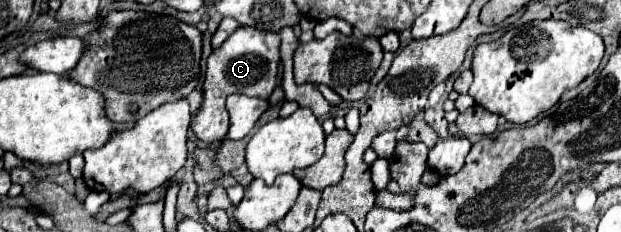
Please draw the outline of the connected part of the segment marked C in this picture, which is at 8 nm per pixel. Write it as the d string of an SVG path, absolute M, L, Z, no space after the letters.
M240 27L222 43L222 47L212 51L212 55L208 57L208 71L204 81L204 103L192 121L192 129L198 139L210 143L210 141L222 141L226 137L226 131L230 127L230 117L226 111L228 95L242 93L262 99L270 97L276 85L276 63L280 61L278 47L280 47L278 33Z

